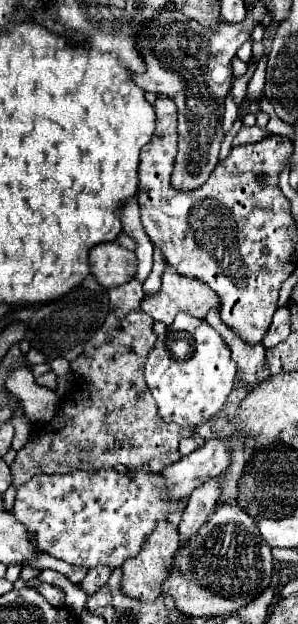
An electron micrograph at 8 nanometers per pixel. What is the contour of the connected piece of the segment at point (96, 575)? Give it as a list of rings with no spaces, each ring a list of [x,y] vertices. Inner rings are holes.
[[[91,567],[89,573],[85,575],[85,583],[81,581],[81,589],[87,595],[95,593],[95,591],[99,591],[107,583],[109,575],[111,575],[111,569],[107,569],[107,567]]]

